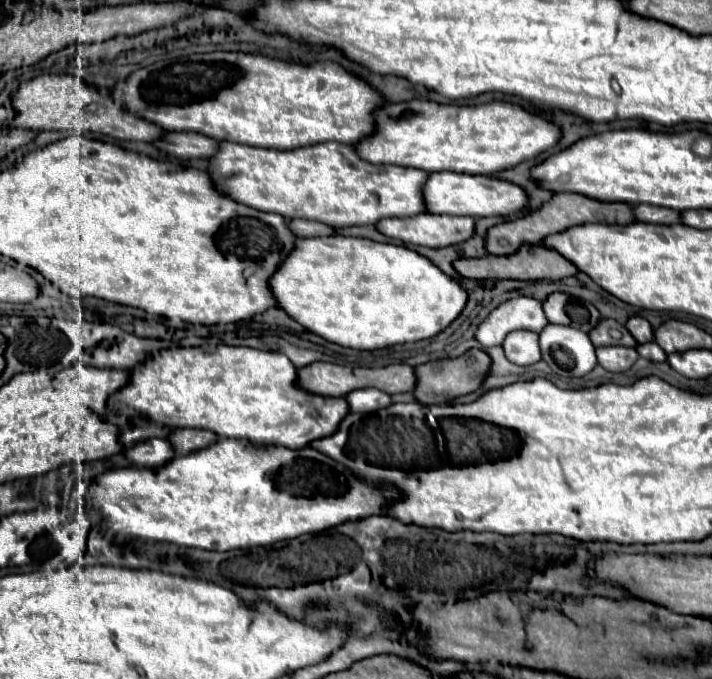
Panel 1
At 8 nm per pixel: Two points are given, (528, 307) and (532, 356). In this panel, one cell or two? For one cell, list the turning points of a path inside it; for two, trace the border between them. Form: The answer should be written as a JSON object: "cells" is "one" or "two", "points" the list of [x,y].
{"cells":"two","points":[[502,345],[504,343],[504,340],[506,339],[506,336],[510,334],[510,332],[515,332],[516,330],[531,330],[532,332],[539,333]]}

